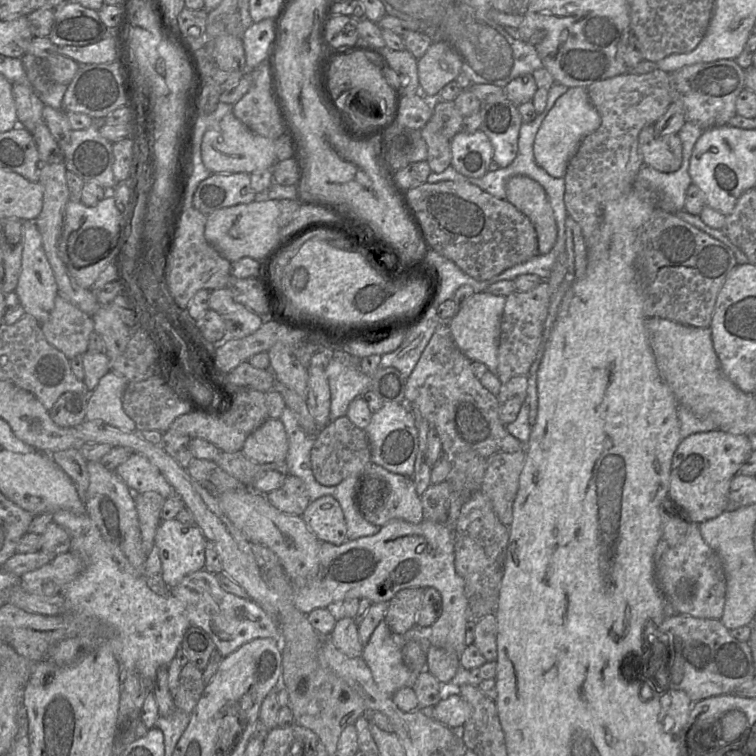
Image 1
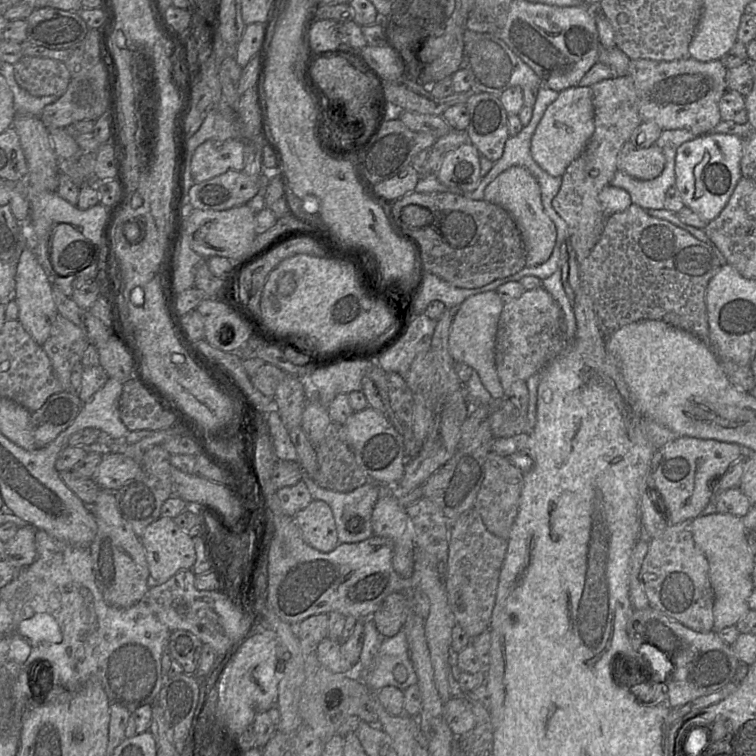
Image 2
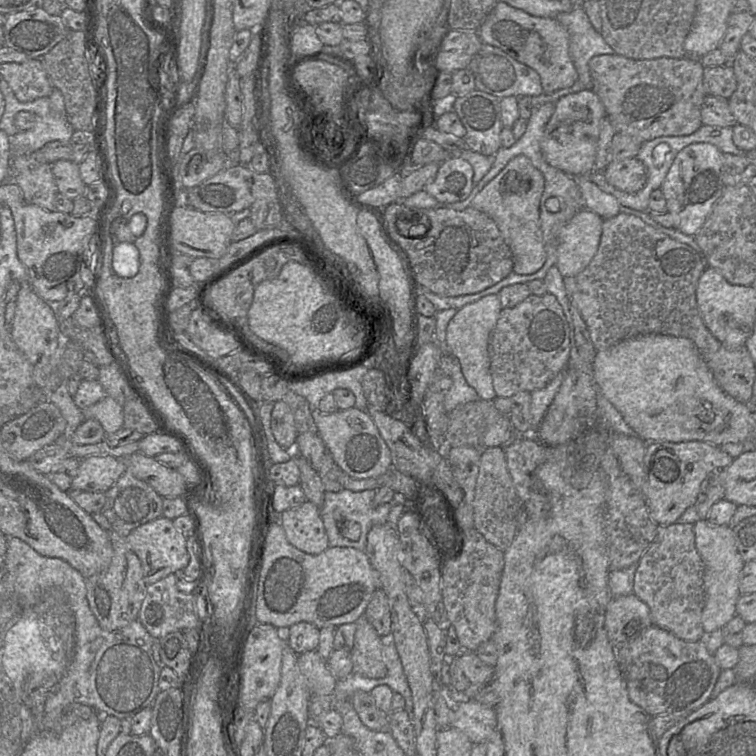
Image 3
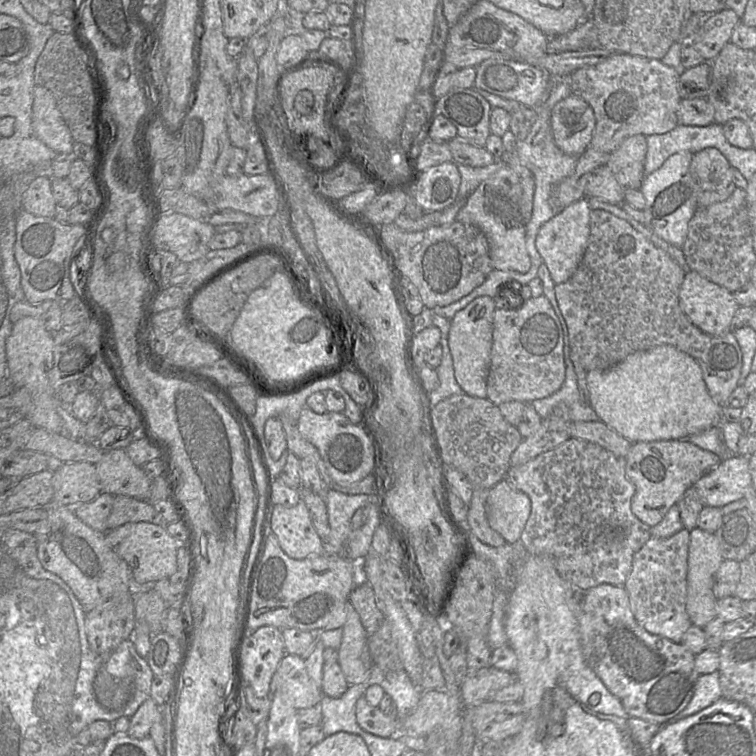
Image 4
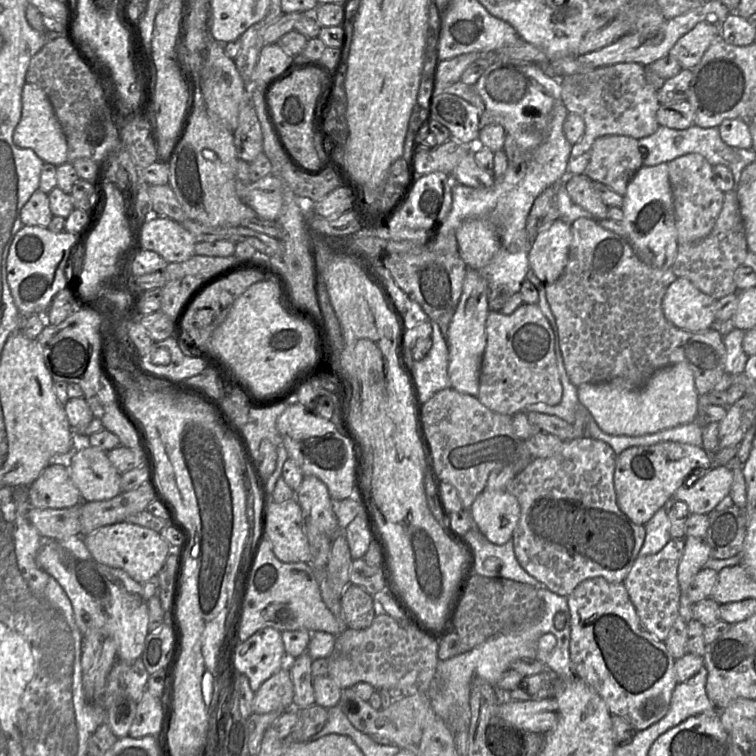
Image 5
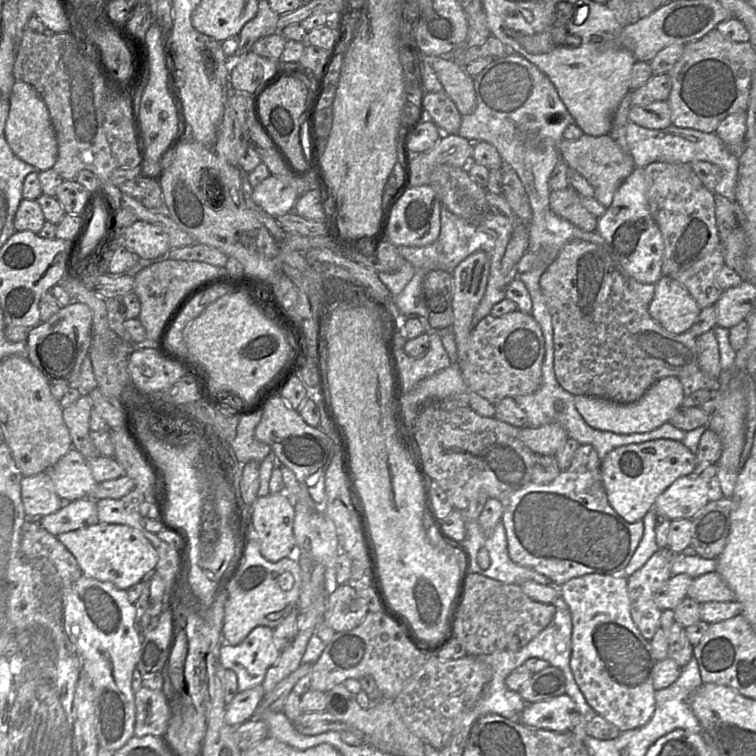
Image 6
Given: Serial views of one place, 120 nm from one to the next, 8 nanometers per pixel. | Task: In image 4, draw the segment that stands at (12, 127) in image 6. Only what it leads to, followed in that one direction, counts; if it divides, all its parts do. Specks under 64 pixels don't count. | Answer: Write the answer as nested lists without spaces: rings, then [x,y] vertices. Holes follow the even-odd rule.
[[[35,85],[32,104],[35,136],[56,154],[73,152],[73,139],[50,90]]]

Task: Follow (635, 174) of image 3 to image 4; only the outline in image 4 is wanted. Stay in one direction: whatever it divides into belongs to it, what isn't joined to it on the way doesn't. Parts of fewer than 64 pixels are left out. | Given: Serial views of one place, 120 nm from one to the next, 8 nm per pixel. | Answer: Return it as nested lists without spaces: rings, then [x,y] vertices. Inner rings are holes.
[[[607,165],[593,171],[584,190],[584,198],[598,198],[603,202],[621,205],[625,190],[615,179]]]

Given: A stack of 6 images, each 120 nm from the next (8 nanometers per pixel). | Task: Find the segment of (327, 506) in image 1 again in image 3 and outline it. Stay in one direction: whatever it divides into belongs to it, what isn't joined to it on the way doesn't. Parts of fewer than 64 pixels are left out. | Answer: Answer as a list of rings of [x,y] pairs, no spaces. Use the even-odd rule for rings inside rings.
[[[310,501],[277,515],[287,540],[298,550],[318,555],[329,548],[321,509]]]

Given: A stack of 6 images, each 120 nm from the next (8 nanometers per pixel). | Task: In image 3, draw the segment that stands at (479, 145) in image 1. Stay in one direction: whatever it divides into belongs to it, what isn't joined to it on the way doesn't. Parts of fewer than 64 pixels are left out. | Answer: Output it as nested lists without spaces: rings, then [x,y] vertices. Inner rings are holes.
[[[459,156],[451,157],[440,164],[435,177],[424,190],[438,202],[452,204],[466,199],[473,187],[473,167]]]

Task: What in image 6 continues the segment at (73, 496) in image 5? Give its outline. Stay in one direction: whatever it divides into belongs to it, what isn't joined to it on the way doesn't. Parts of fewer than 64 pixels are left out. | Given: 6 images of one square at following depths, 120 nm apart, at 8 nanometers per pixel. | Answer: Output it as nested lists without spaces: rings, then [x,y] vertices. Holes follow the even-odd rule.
[[[47,471],[35,476],[23,476],[21,499],[28,519],[38,519],[58,511],[64,501],[57,495]]]

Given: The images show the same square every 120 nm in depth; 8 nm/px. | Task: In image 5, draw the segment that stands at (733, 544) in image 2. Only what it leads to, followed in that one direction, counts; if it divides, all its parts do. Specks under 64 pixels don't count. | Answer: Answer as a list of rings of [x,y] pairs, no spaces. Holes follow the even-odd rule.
[[[685,537],[683,556],[678,567],[678,580],[680,587],[679,613],[687,623],[693,620],[692,606],[688,591],[694,577],[704,568],[710,559],[710,548],[703,538]]]

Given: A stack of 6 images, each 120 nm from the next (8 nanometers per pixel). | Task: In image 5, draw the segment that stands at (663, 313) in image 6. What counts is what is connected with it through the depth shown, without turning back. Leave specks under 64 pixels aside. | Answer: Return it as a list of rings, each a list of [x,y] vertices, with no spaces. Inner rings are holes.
[[[677,278],[667,288],[663,300],[662,310],[665,318],[679,329],[689,332],[699,332],[711,329],[715,324],[715,304],[717,299],[704,294],[688,279]]]

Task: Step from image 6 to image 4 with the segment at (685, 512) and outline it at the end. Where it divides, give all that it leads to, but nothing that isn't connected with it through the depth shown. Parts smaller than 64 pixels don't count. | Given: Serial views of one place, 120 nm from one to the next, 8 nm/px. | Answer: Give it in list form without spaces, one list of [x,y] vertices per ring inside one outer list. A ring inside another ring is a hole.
[[[734,455],[722,461],[717,467],[706,473],[693,487],[704,507],[723,507],[731,502],[743,499],[749,487],[752,486],[749,460],[746,457]]]

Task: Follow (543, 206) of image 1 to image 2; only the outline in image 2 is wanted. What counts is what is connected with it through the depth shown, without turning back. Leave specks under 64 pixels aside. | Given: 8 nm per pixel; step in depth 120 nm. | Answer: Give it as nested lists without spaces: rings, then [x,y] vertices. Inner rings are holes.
[[[512,166],[502,172],[486,187],[484,200],[500,206],[511,215],[525,246],[526,267],[541,265],[551,257],[556,245],[557,230],[544,210],[540,185],[527,169]]]

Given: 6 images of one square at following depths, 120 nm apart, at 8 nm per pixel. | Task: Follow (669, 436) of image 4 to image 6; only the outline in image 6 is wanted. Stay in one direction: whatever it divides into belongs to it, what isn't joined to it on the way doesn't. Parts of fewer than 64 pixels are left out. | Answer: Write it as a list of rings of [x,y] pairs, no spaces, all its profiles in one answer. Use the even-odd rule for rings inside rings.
[[[669,376],[654,383],[643,397],[635,403],[618,404],[609,400],[584,395],[574,396],[577,411],[592,428],[620,435],[650,432],[668,423],[682,406],[685,397],[682,384],[677,377]]]

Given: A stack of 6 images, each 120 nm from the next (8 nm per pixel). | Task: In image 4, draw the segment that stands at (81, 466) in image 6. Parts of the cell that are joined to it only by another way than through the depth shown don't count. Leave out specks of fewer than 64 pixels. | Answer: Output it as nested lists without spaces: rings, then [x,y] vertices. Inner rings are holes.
[[[123,448],[105,453],[95,463],[95,467],[100,493],[105,492],[113,496],[123,495],[145,499],[152,479],[155,479],[148,477],[141,467],[135,465]]]

